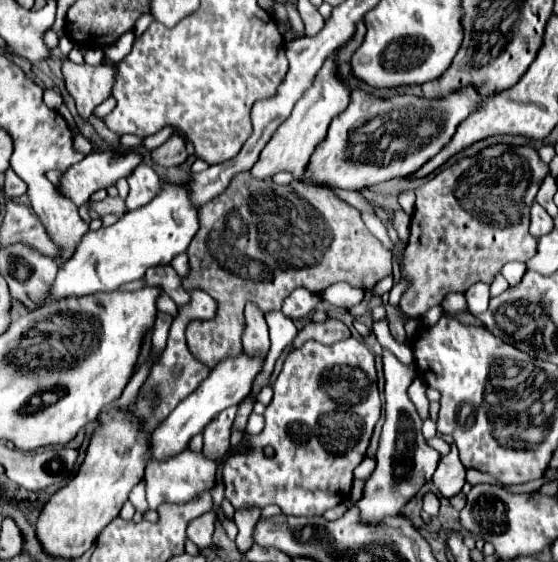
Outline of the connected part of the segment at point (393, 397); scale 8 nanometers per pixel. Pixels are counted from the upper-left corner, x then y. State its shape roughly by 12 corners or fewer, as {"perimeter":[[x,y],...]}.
{"perimeter":[[383,351],[385,423],[357,507],[365,523],[401,513],[431,483],[427,445],[407,397],[417,377]]}

